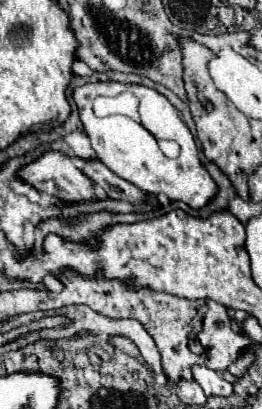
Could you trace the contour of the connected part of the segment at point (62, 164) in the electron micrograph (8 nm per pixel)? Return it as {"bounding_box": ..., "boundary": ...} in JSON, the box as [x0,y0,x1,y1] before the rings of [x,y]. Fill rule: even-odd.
{"bounding_box":[20,150,96,202],"boundary":[[[46,150],[38,160],[20,166],[20,178],[36,190],[64,202],[84,202],[96,198],[92,182],[82,174],[72,158],[54,150]]]}

